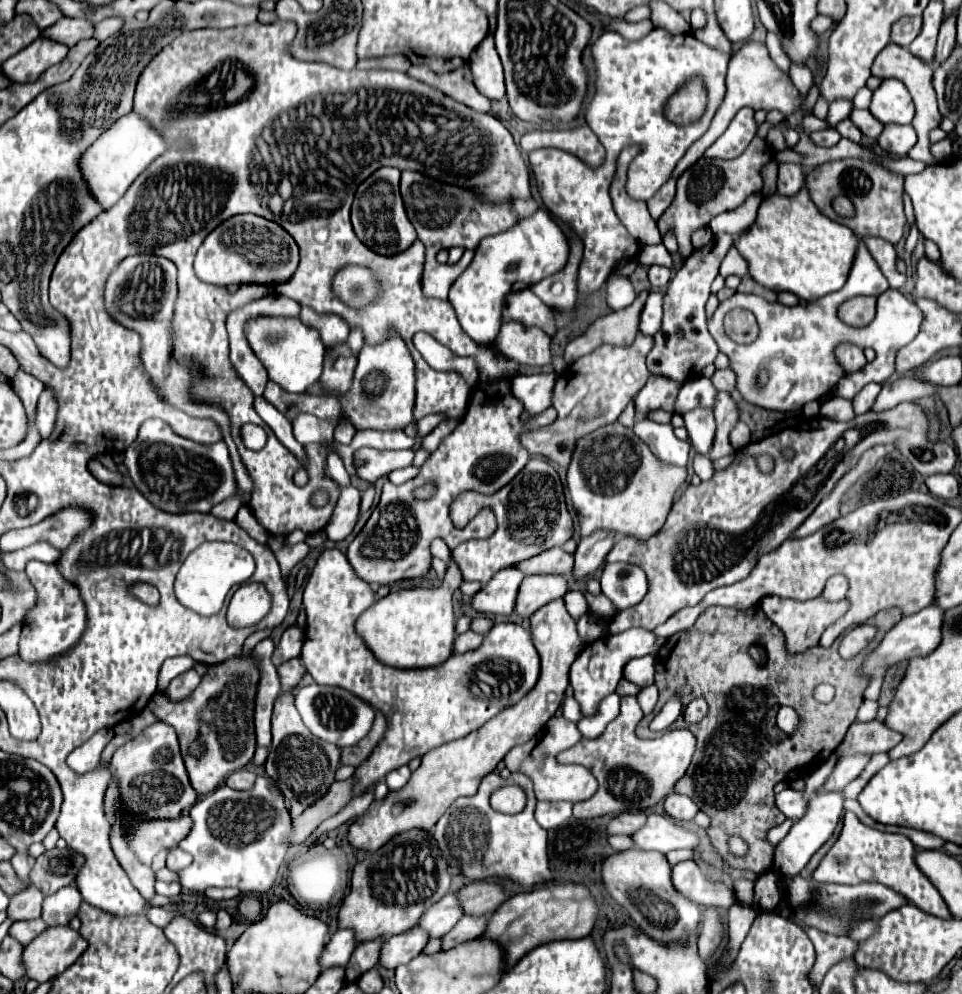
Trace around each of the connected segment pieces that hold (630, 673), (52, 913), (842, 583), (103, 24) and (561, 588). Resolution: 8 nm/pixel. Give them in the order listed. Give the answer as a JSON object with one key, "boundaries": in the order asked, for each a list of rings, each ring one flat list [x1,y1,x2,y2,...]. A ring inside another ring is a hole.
{"boundaries":[[[646,655,642,659,632,659,630,663,626,663,626,671,624,671,624,679,646,687,654,683,654,657]],[[76,885,62,887,54,895,46,897,46,907,42,907,42,919,50,927,62,925,62,923,70,923,76,917,82,901,84,899,82,899,82,895,80,895]],[[834,575,828,579,826,589,822,591,822,597,826,597,828,601,840,601,844,599,848,593,848,579,846,575]],[[108,17,108,19,104,19,104,21,100,21,98,25,96,25,96,33,94,33,94,37,98,39,98,41,104,41,104,39,108,39,110,35,116,35,120,29,122,29,122,17]],[[528,575,522,581,522,591,518,591,516,613,520,617,530,617,542,605,564,597,568,591,566,575]]]}

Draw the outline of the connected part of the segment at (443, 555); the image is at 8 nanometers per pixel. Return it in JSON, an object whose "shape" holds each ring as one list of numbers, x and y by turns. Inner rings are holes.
{"shape":[[434,539,434,543,432,543,430,549,432,549,432,555,434,557,440,557,446,565,450,563,450,549,446,547,446,543,442,539]]}

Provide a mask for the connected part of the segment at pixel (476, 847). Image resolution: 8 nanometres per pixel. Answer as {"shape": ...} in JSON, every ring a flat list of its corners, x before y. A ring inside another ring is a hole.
{"shape":[[492,771,482,779,476,795,456,799,456,803,444,813,444,817,440,817,440,821,434,825,434,837,438,841,438,847,442,847,442,853,446,855,450,865,460,867,462,875,466,875,468,879,510,877,512,881,524,887,532,887,536,883,552,879,546,855,548,835,534,821,534,809,536,809,536,797,532,789,532,779,528,775,512,773,508,779,502,779,498,771],[510,783,524,787,528,803,524,811,518,815,496,813,490,807,488,797,494,789]]}

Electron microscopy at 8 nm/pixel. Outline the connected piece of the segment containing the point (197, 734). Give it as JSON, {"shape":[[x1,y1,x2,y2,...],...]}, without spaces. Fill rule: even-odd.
{"shape":[[250,649,248,653,240,651,218,665,208,665,200,685,186,699,170,701,166,697,166,723,178,733,192,787,200,795,214,791,228,773,242,769,254,757,254,705,258,683,260,659,254,655,254,649]]}

